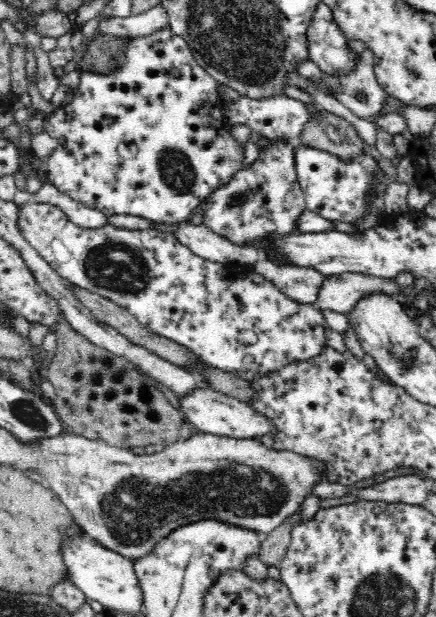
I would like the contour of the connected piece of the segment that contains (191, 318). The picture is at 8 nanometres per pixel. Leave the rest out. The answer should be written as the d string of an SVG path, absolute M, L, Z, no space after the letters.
M31 203L21 205L19 216L21 231L26 240L52 265L52 268L69 282L77 284L86 290L90 290L105 299L110 299L113 303L120 305L128 314L140 323L140 326L146 328L153 335L162 336L166 340L172 340L174 343L190 351L196 359L209 364L210 366L221 368L229 373L235 373L240 377L251 380L253 377L260 376L268 372L269 369L282 368L292 360L307 360L310 356L316 356L320 352L320 346L325 344L324 317L314 309L313 305L301 305L290 299L287 299L282 292L276 290L272 283L264 277L246 271L246 268L240 265L229 265L224 262L212 262L202 256L198 256L188 245L182 244L173 233L163 233L158 229L128 230L117 228L112 224L106 223L100 228L82 228L71 220L58 206L48 203Z

